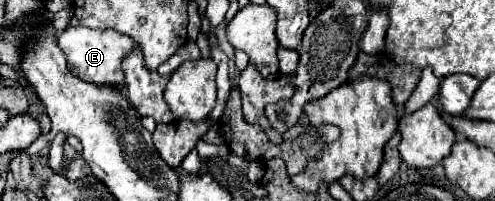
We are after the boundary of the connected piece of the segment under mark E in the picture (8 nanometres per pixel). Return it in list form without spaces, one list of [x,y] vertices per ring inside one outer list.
[[[68,27],[60,33],[58,47],[66,55],[68,69],[72,69],[76,77],[96,83],[96,85],[106,83],[106,85],[124,87],[124,75],[120,69],[120,61],[132,47],[136,47],[136,43],[130,37],[118,33],[116,29],[100,31],[100,29],[88,29],[88,27]]]

